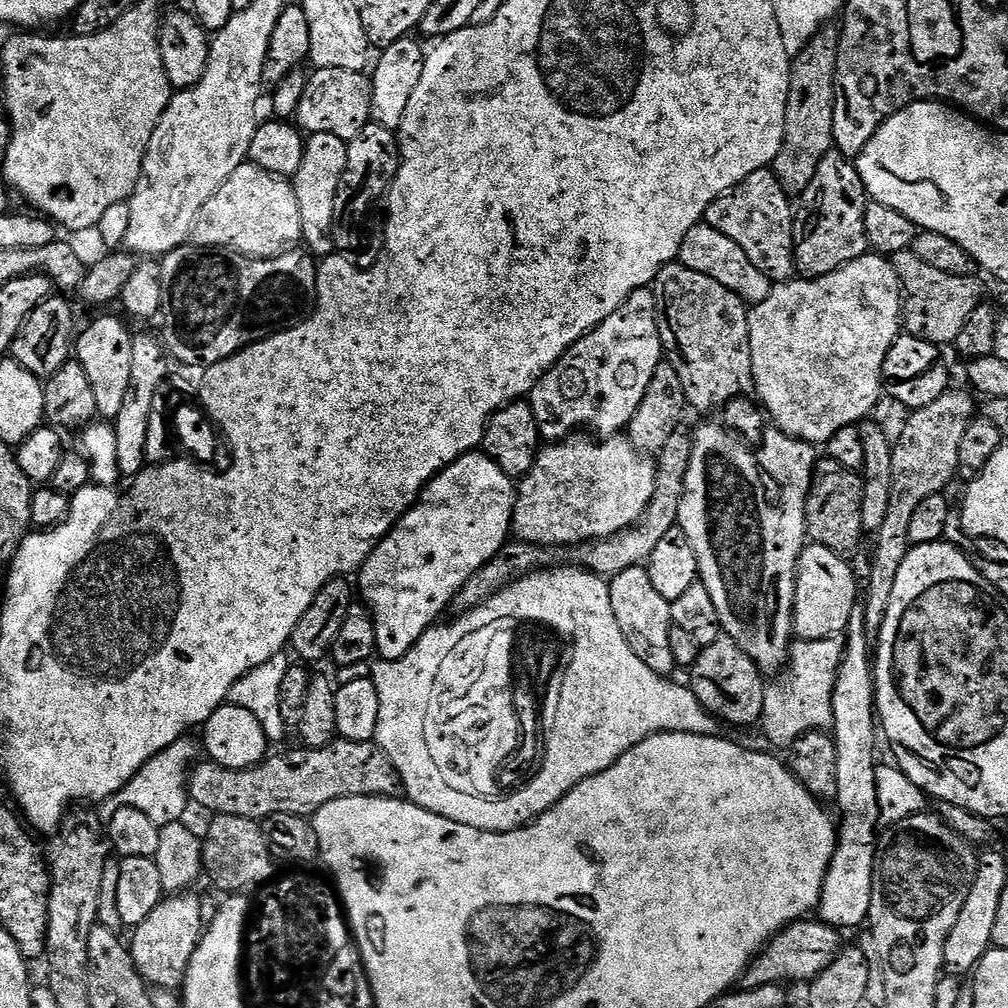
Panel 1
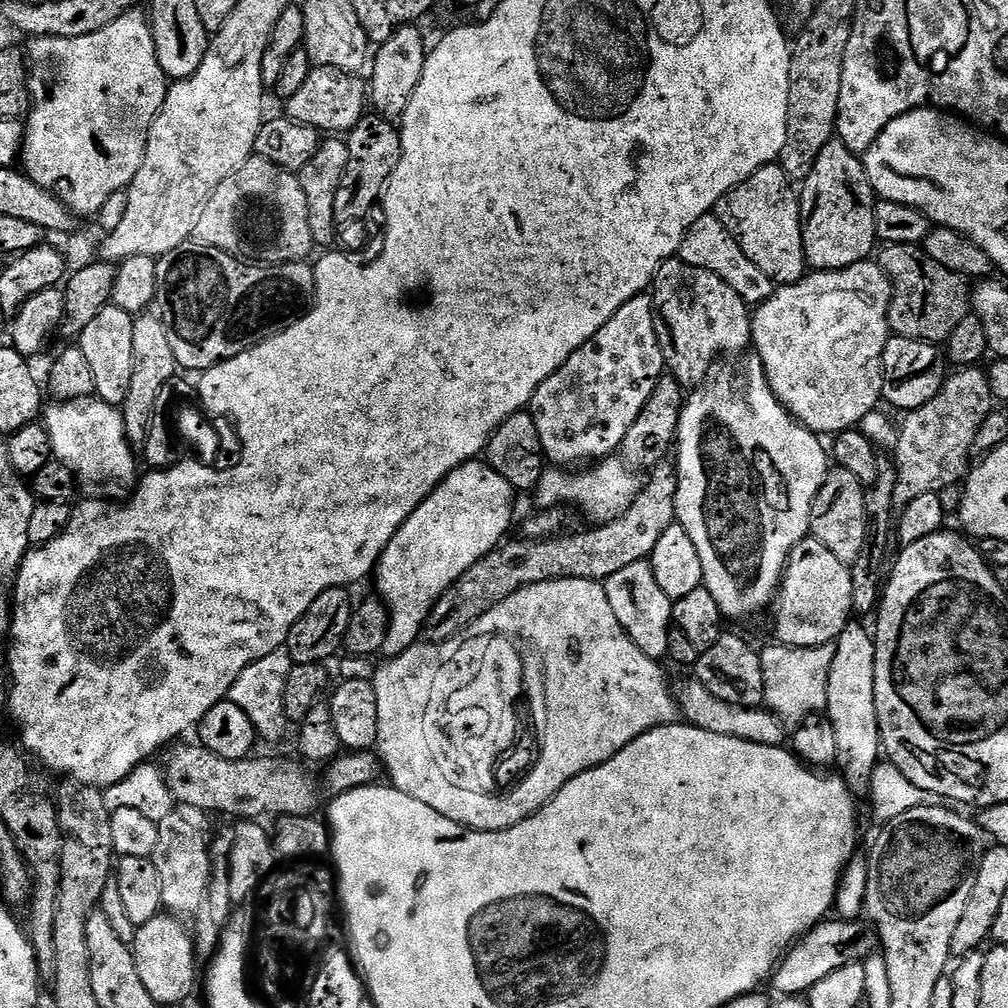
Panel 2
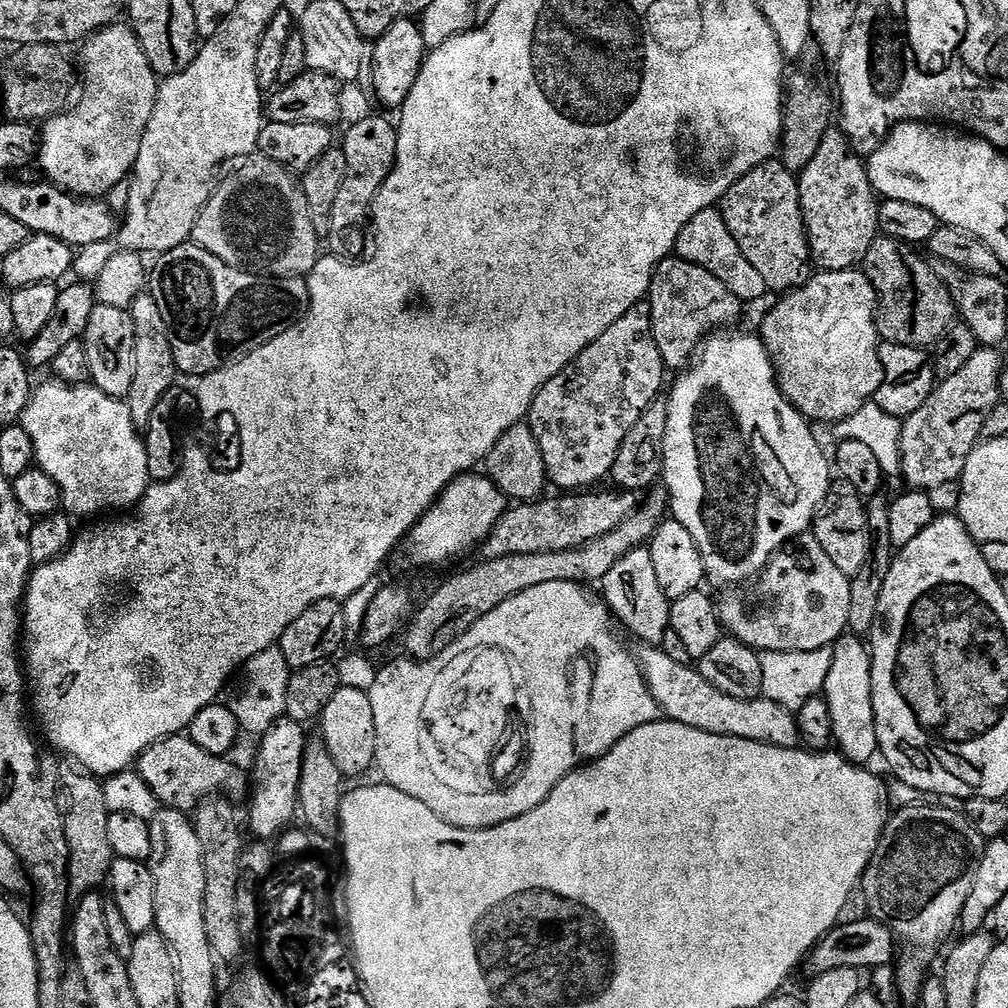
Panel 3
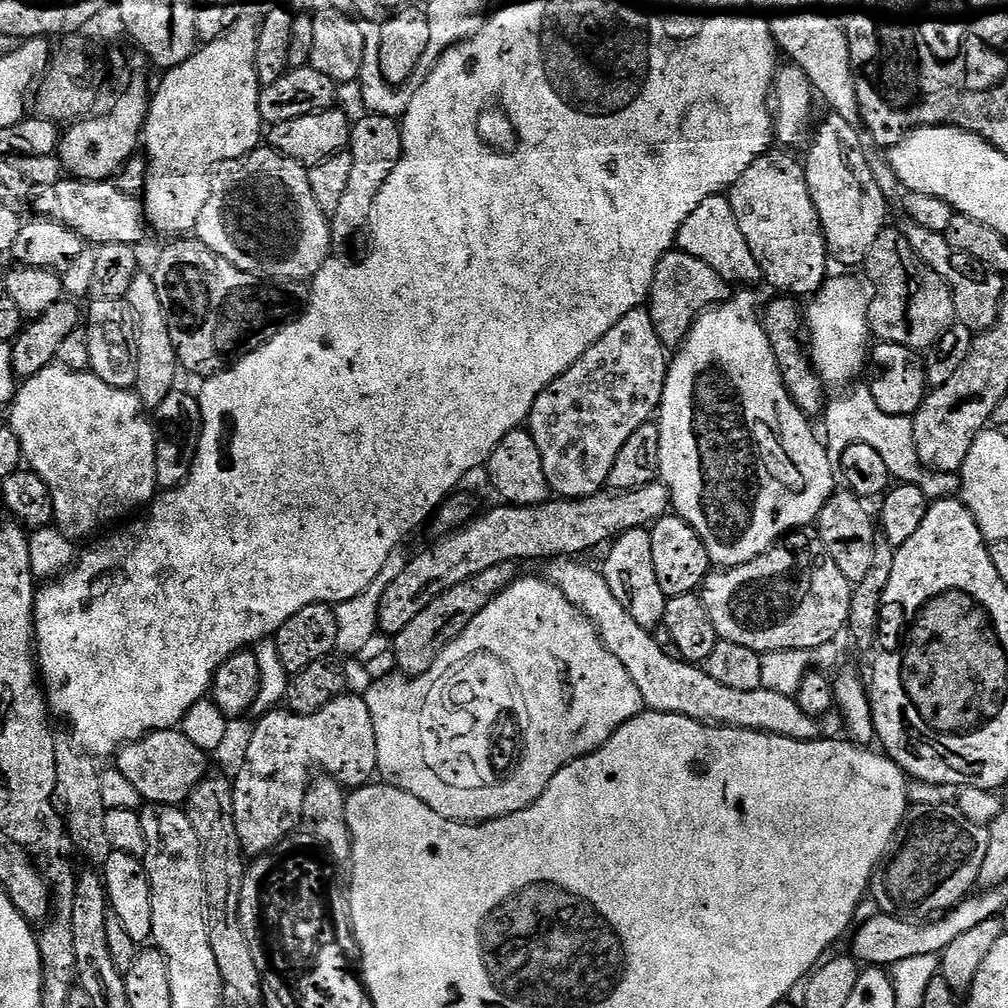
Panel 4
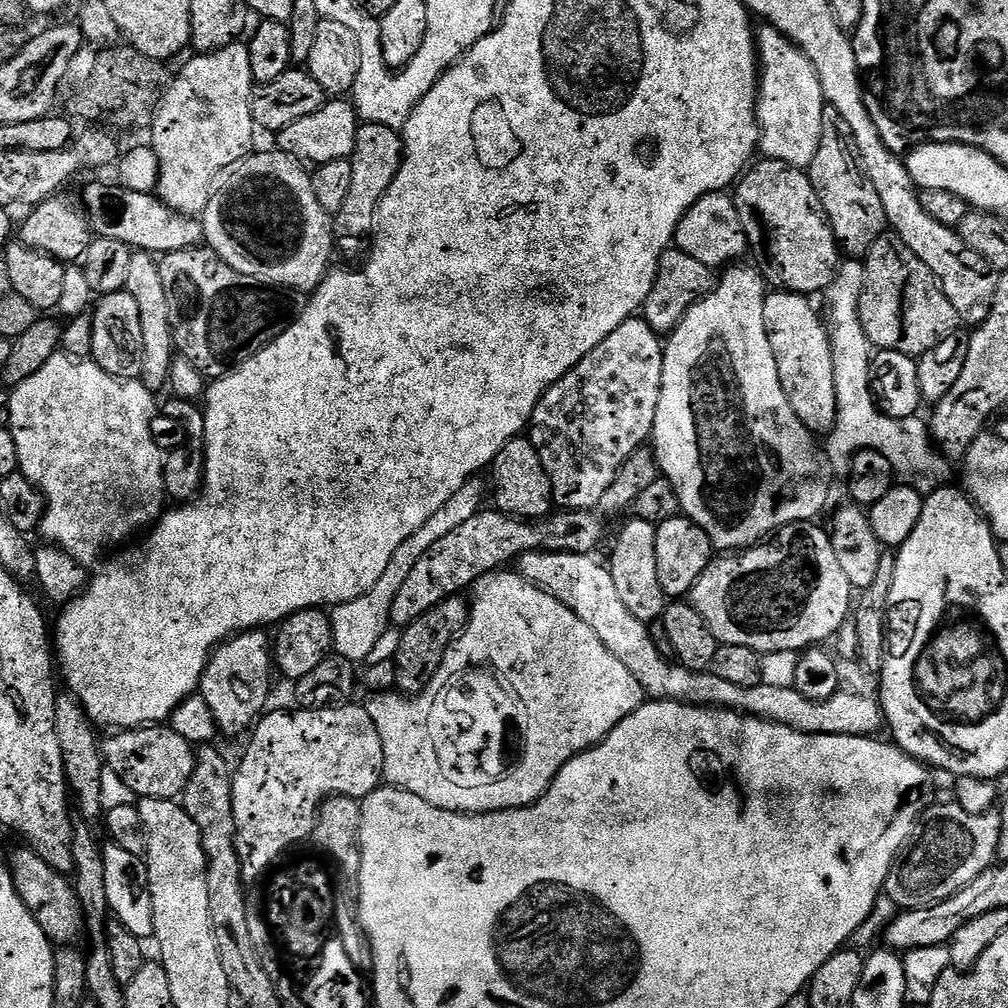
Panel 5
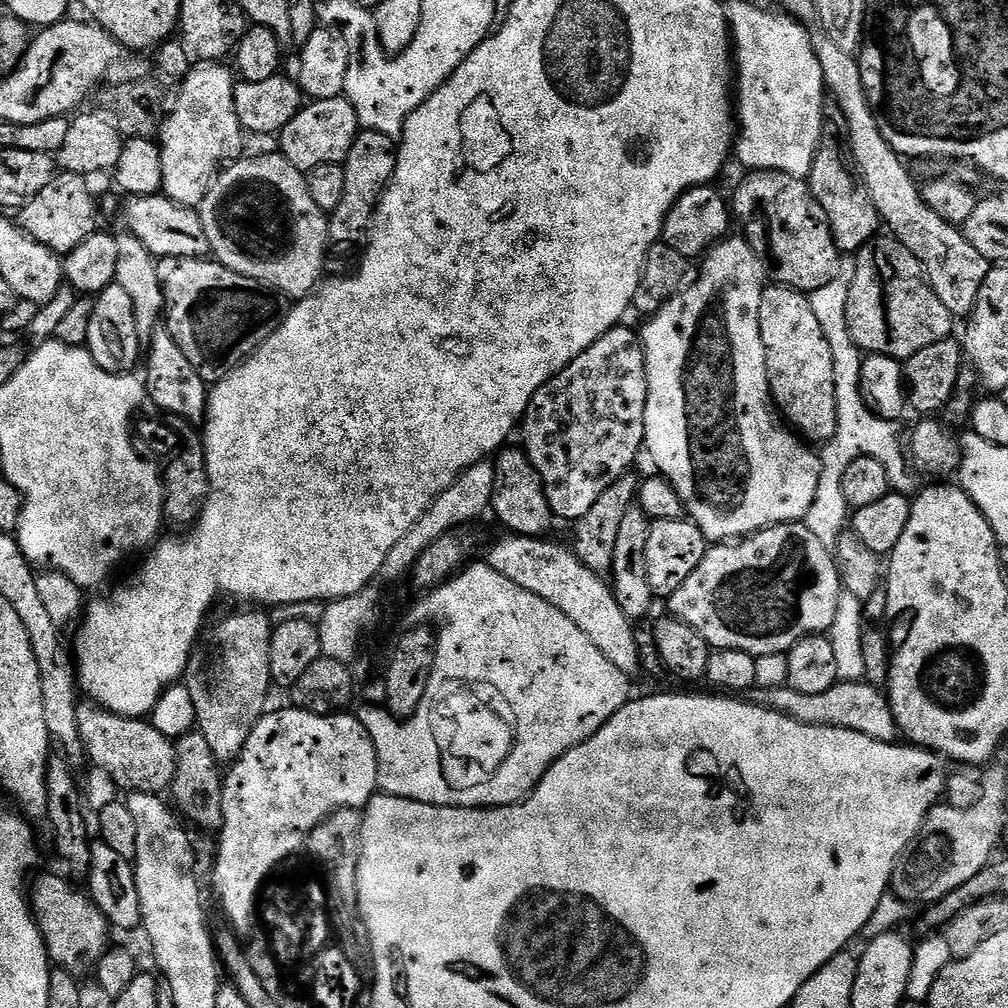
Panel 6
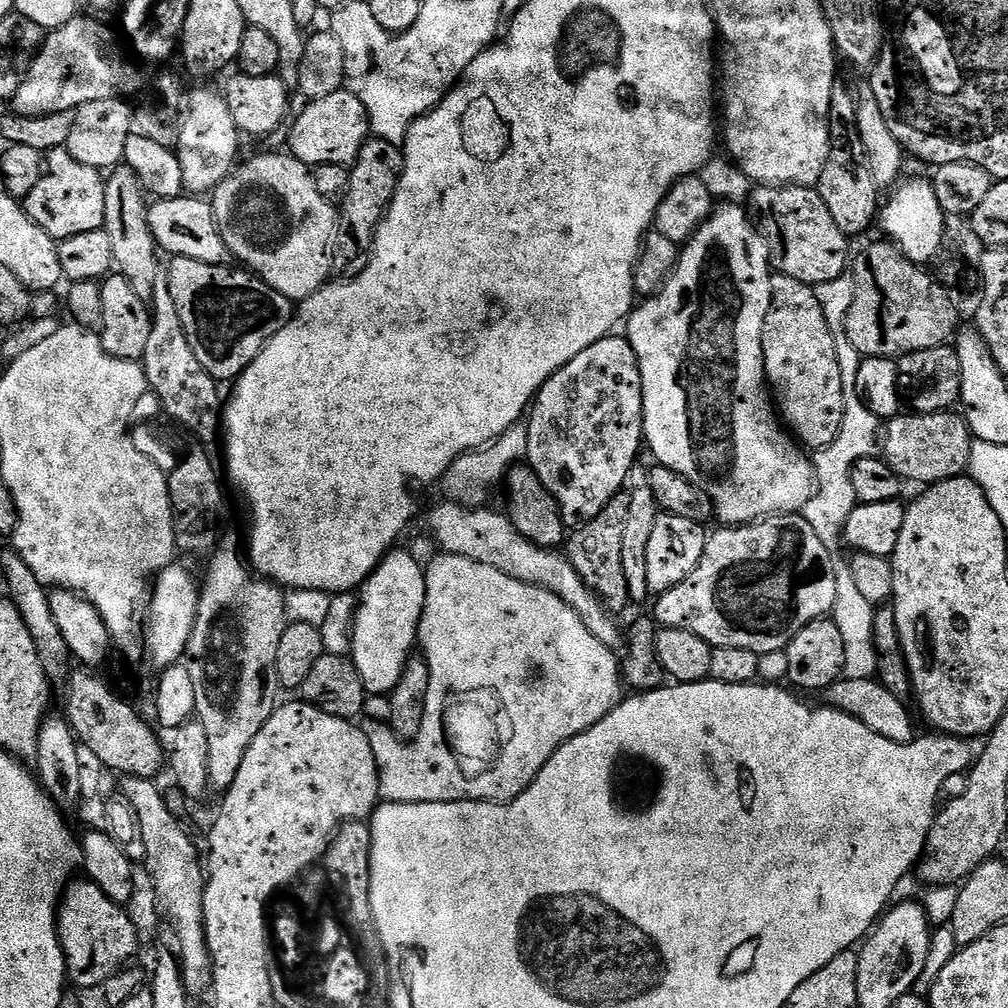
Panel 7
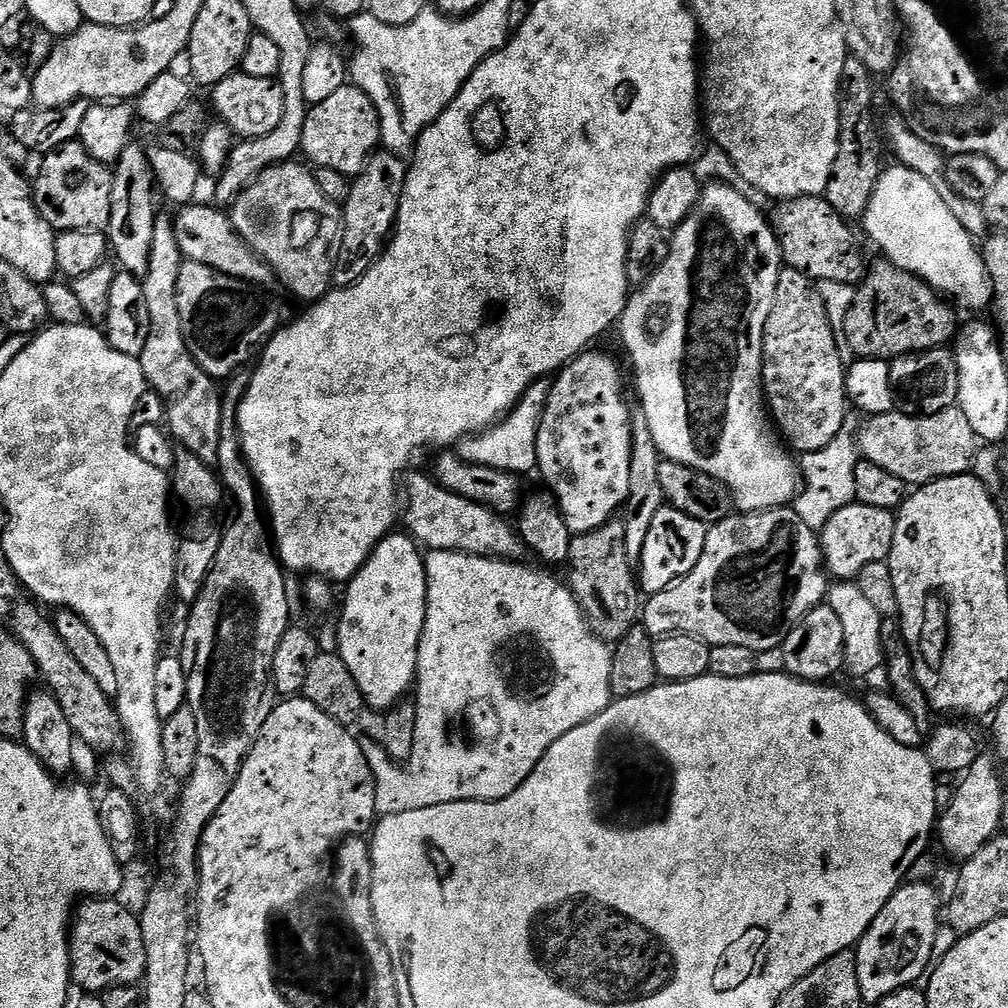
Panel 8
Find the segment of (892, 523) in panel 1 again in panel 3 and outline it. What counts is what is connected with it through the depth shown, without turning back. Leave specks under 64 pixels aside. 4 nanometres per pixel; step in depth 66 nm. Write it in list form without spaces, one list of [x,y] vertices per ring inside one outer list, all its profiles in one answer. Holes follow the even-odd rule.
[[[977,347],[974,358],[958,374],[943,377],[930,398],[914,414],[903,417],[900,471],[909,489],[929,490],[959,481],[966,470],[966,458],[981,443],[986,414],[1001,403],[1000,373],[1005,371],[1006,364],[1000,361],[1000,354],[994,348]]]

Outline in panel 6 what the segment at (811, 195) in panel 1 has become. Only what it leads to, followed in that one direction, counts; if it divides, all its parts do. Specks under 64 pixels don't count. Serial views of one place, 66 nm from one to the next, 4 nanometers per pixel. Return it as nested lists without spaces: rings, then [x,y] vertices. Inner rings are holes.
[[[836,114],[833,120],[831,117],[825,123],[824,135],[820,151],[816,153],[812,173],[806,179],[814,198],[818,198],[822,210],[826,210],[826,218],[832,227],[832,237],[836,239],[836,247],[840,249],[841,253],[855,254],[860,251],[863,244],[868,244],[871,240],[876,239],[881,231],[882,221],[868,189],[864,187],[861,177],[846,151],[848,123],[844,115]]]

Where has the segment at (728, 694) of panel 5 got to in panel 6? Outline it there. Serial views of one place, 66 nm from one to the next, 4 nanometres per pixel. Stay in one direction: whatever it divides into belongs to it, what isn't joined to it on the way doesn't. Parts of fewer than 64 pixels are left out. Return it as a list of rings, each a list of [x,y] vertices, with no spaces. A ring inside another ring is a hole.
[[[504,534],[501,540],[493,542],[486,563],[498,570],[502,578],[510,578],[510,582],[522,586],[522,590],[530,590],[530,594],[538,594],[538,598],[562,610],[562,614],[566,614],[570,622],[574,622],[574,626],[578,626],[578,630],[585,632],[590,642],[602,650],[605,658],[618,666],[618,670],[625,674],[639,673],[641,664],[634,624],[622,606],[618,606],[613,585],[601,573],[586,567],[571,547],[563,548],[550,541],[535,536]],[[863,679],[841,680],[834,686],[830,686],[830,690],[826,690],[826,694],[802,694],[787,686],[757,687],[754,692],[754,700],[755,703],[763,704],[766,708],[775,708],[777,712],[785,712],[787,716],[803,724],[854,730],[887,744],[897,743],[902,736],[899,726],[896,725],[887,695],[879,687],[867,683]]]

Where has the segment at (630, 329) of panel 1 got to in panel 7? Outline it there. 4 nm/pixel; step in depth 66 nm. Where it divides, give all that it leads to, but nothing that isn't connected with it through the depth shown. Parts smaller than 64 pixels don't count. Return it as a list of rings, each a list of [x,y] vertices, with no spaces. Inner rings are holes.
[[[620,334],[604,336],[598,342],[594,342],[594,346],[586,346],[586,350],[578,354],[578,358],[566,362],[562,370],[555,372],[540,387],[526,416],[527,467],[535,470],[542,486],[550,490],[556,505],[560,507],[565,525],[572,530],[598,518],[598,514],[606,510],[608,503],[619,492],[625,491],[624,483],[636,464],[640,444],[642,448],[645,443],[644,395],[638,358],[630,341],[623,335],[616,335]]]

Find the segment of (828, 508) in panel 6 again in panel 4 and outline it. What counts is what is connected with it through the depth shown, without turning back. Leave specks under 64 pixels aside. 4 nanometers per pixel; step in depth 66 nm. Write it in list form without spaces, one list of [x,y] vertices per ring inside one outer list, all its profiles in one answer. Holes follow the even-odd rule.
[[[862,384],[851,387],[848,391],[827,403],[824,411],[824,438],[829,455],[839,456],[845,448],[864,444],[878,450],[885,459],[886,468],[893,474],[893,479],[903,484],[918,486],[928,500],[953,499],[960,493],[961,478],[959,473],[935,472],[920,463],[917,447],[914,446],[914,430],[911,416],[890,415],[879,410],[874,401],[871,387]]]

